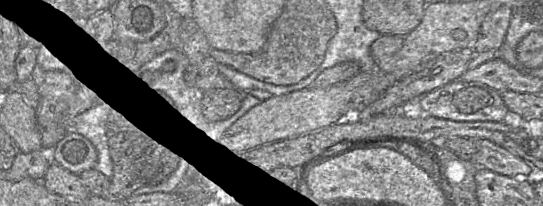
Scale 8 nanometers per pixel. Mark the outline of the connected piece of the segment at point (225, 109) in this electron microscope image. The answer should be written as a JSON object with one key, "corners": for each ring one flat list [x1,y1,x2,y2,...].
{"corners":[[236,88,209,89,201,92,200,115,206,119,206,123,220,123,230,117,233,119,245,95,254,96,262,102,273,97,269,92,259,89,248,92,242,92]]}

